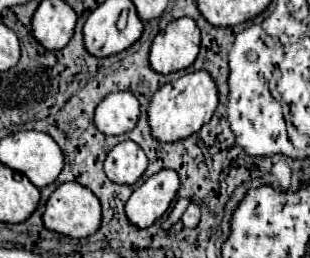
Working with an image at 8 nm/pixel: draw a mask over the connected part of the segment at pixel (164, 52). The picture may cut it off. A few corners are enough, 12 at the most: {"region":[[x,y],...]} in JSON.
{"region":[[191,17],[157,33],[149,63],[163,75],[187,69],[201,35]]}

